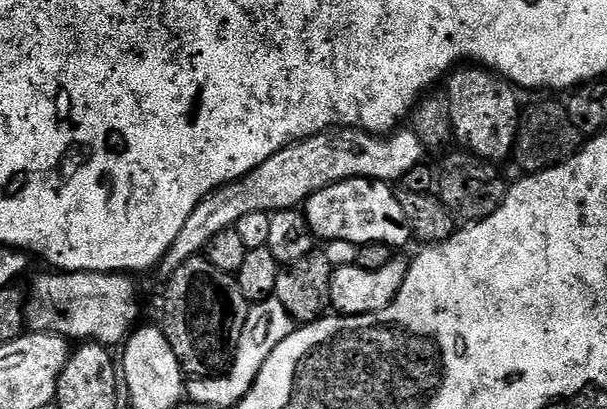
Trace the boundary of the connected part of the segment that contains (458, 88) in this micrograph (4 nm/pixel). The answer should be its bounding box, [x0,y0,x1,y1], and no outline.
[448,64,523,164]

